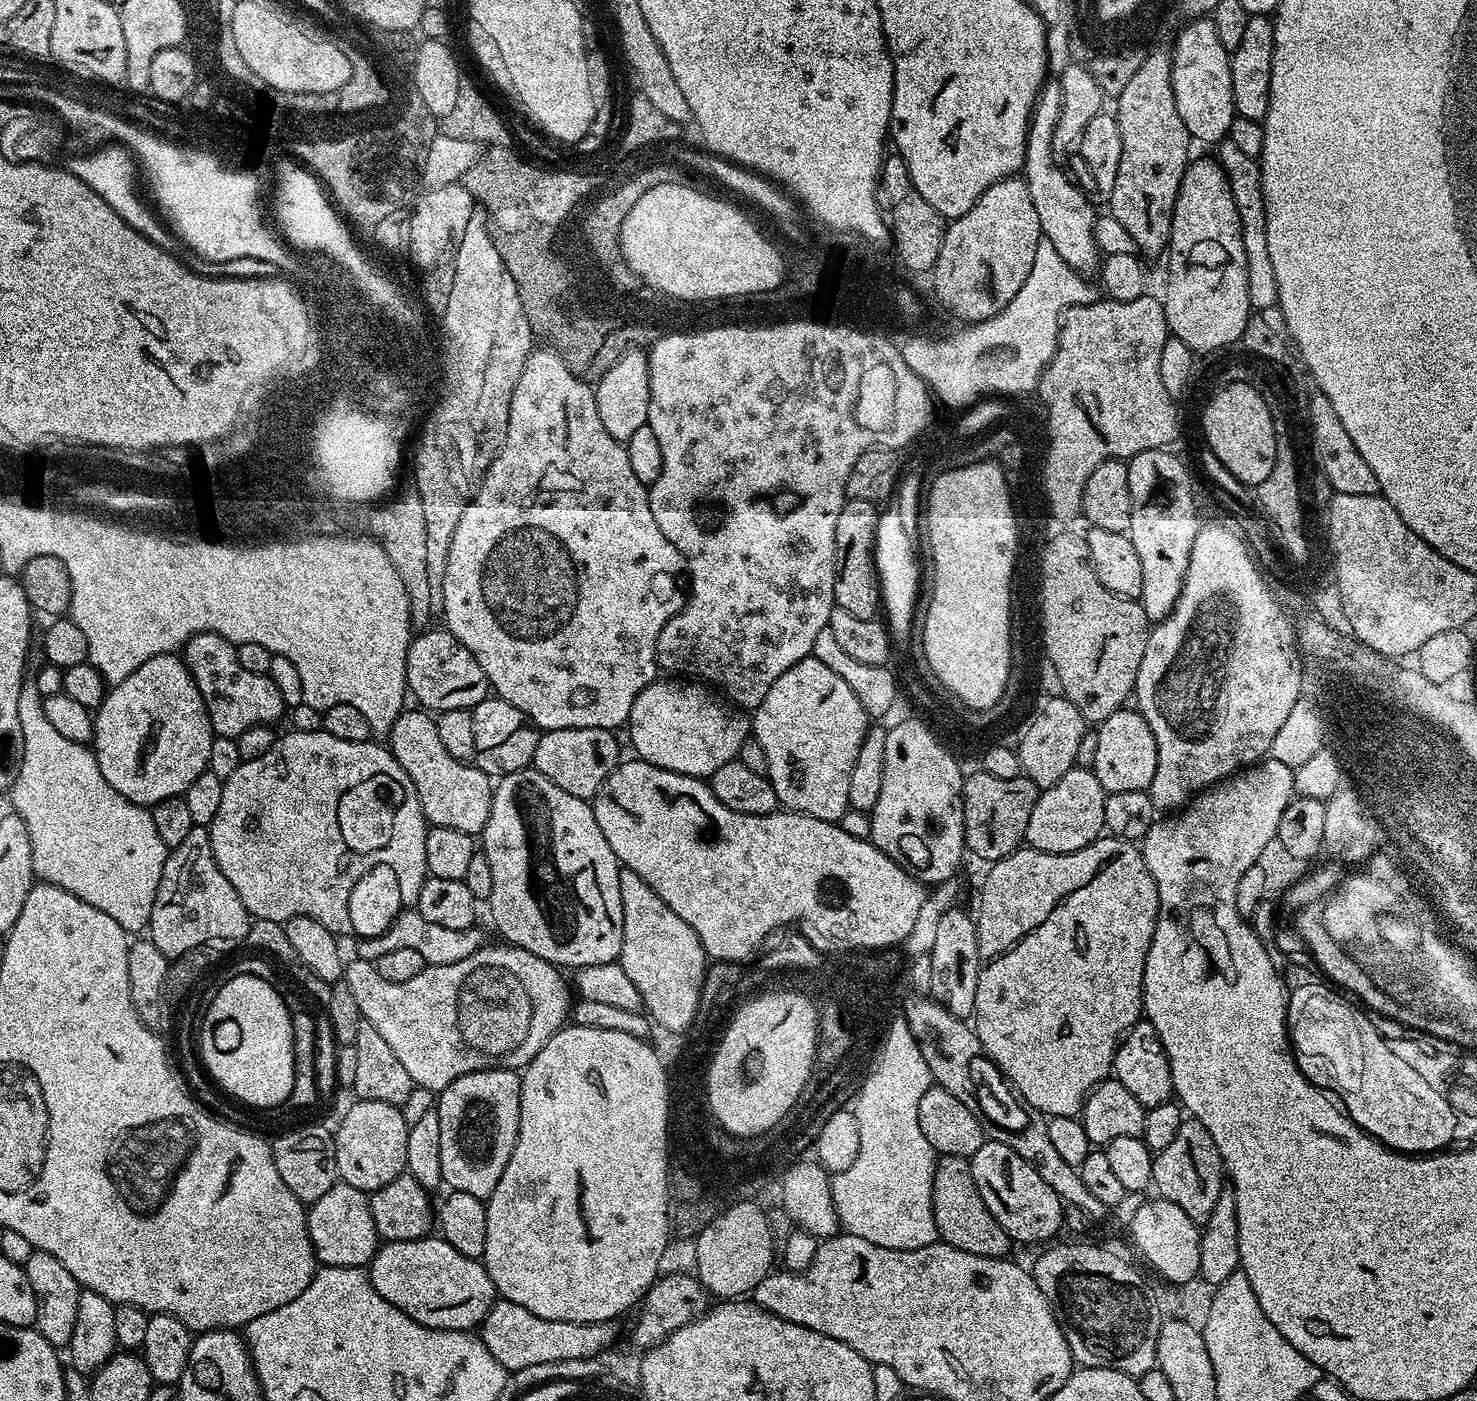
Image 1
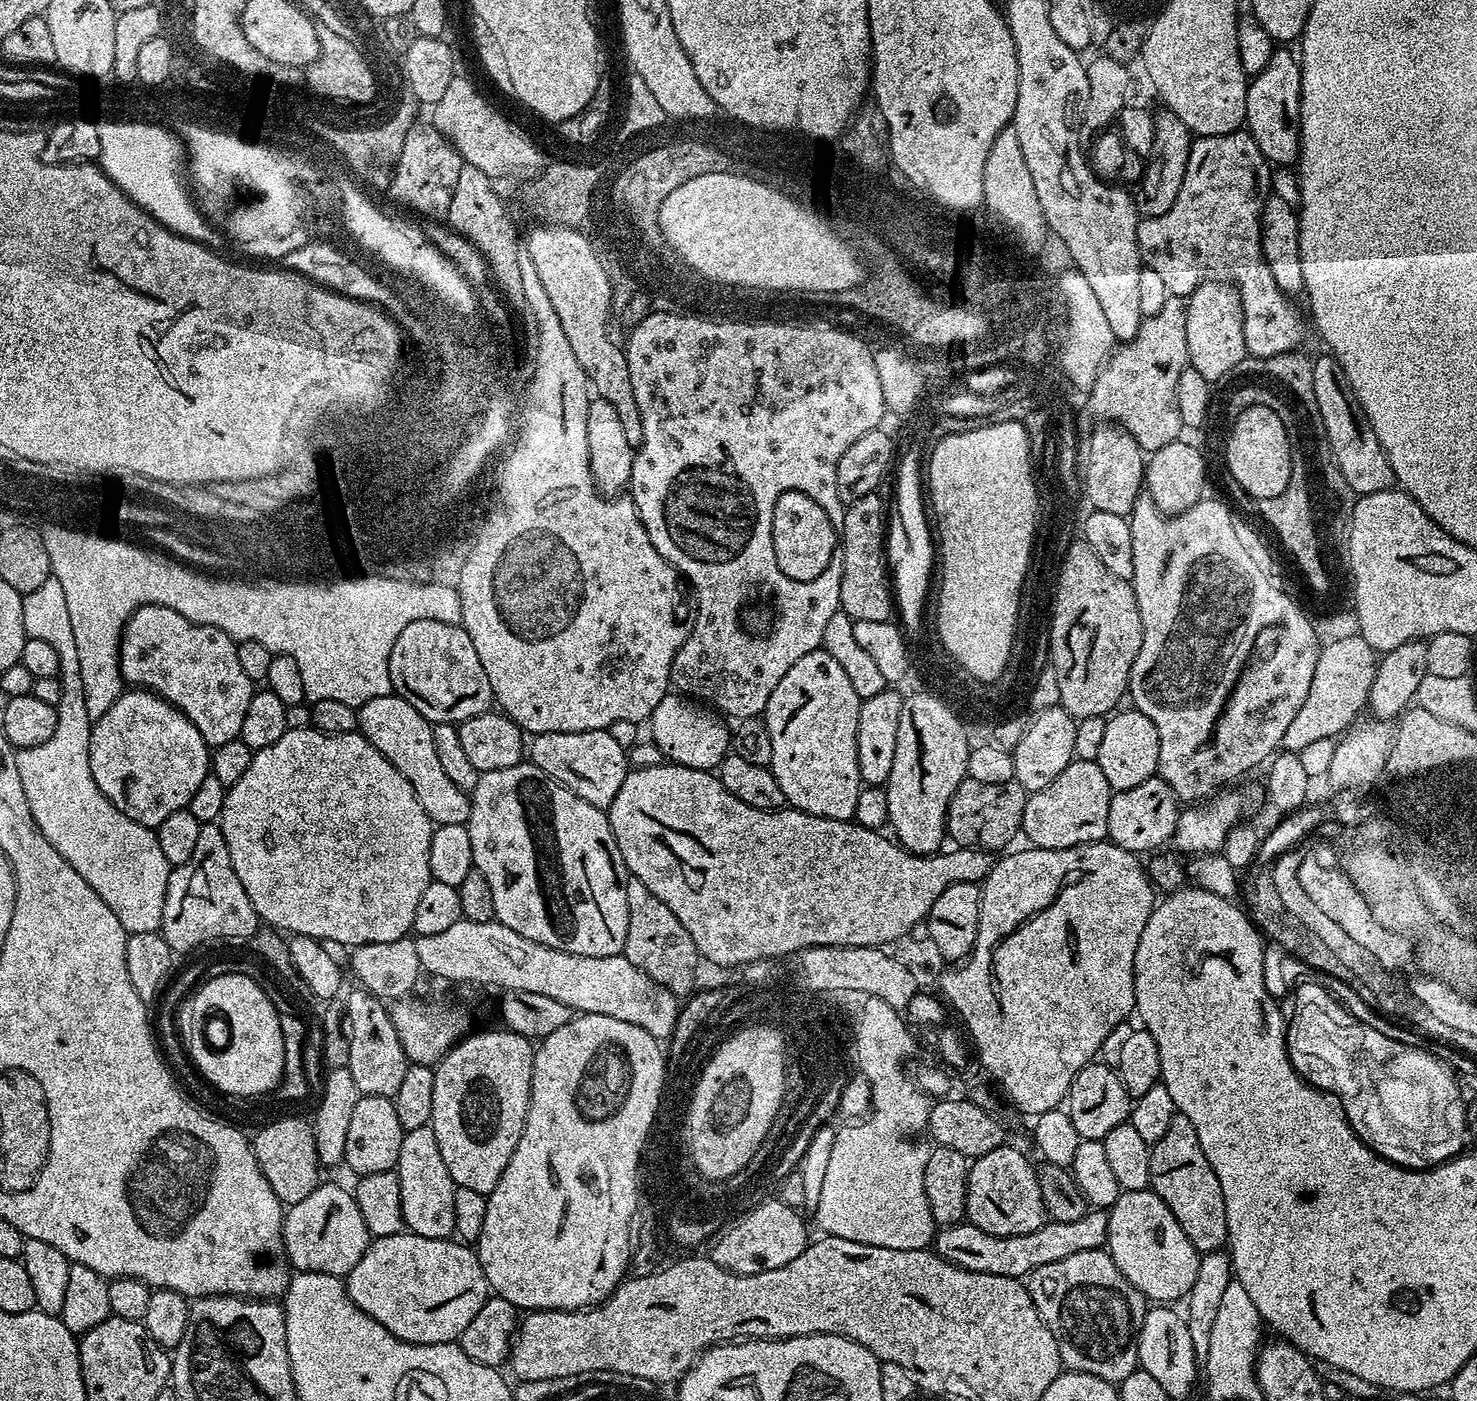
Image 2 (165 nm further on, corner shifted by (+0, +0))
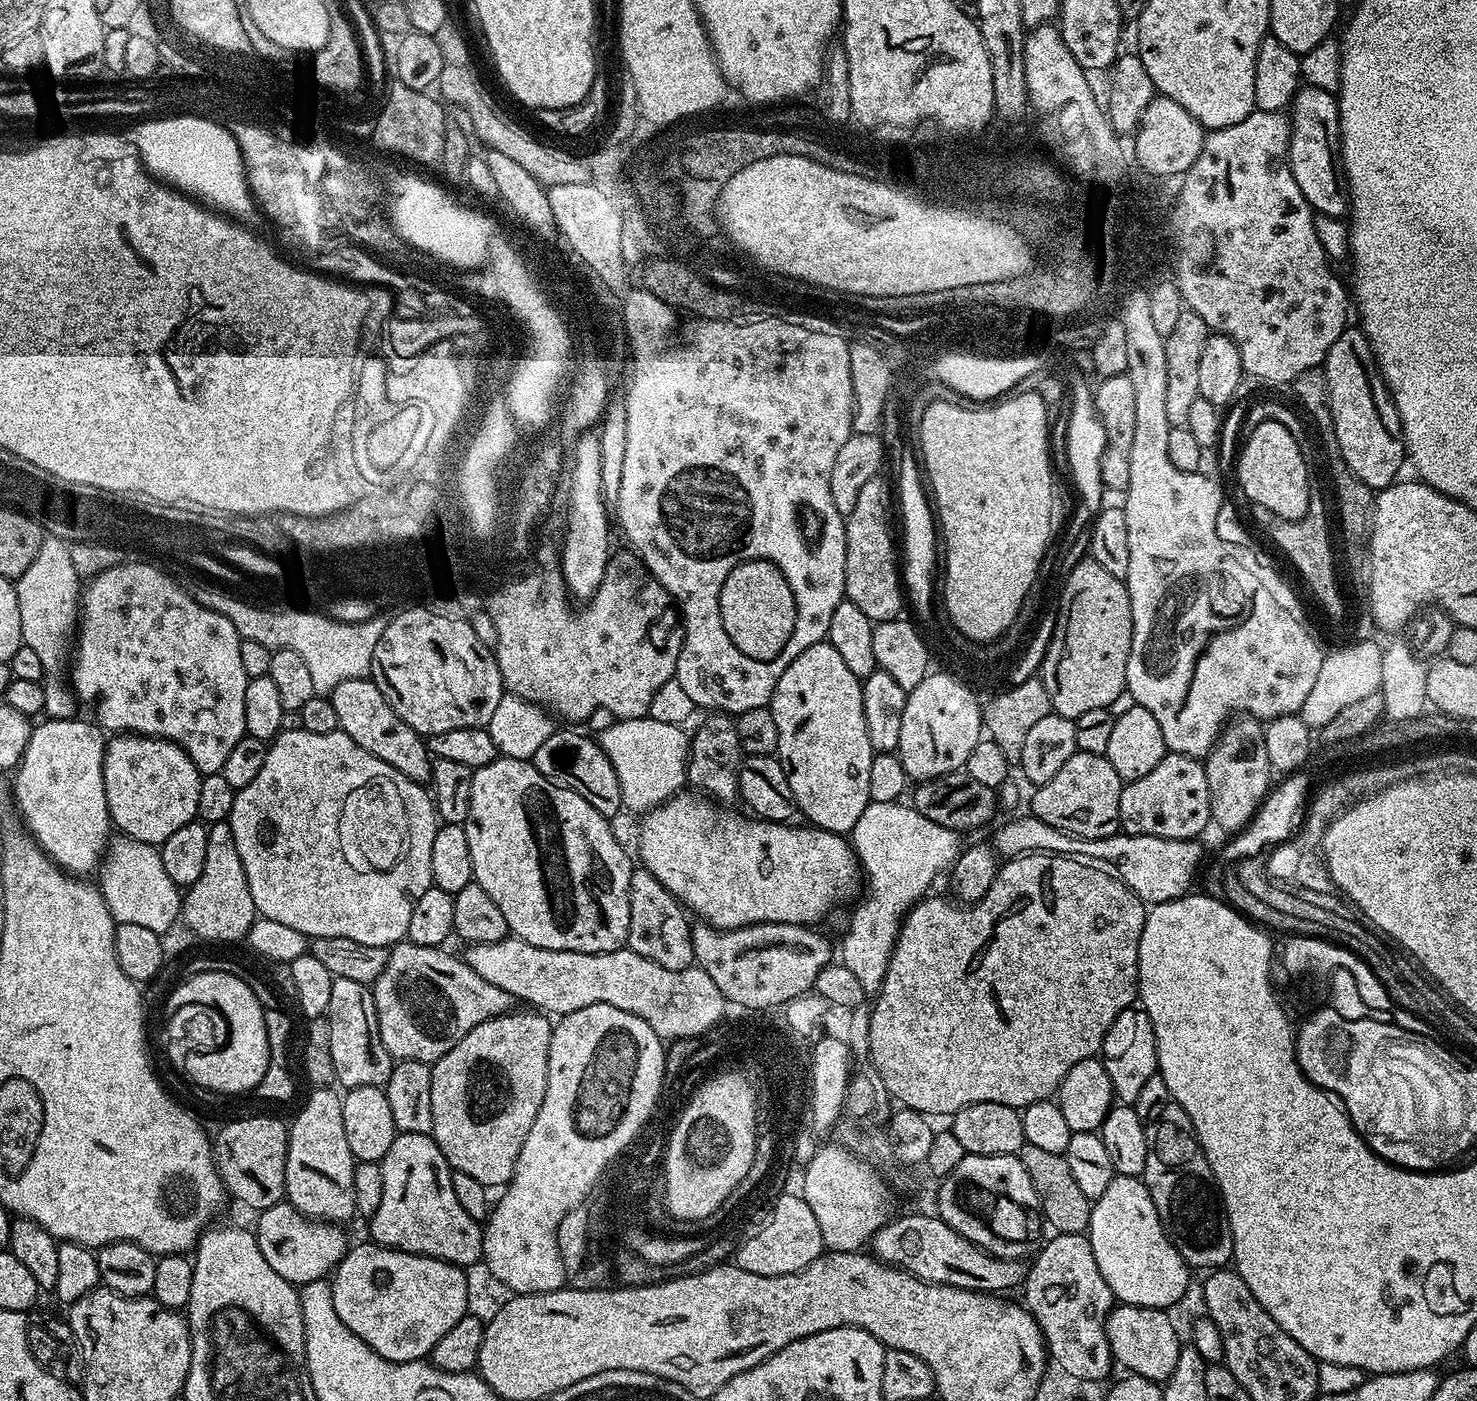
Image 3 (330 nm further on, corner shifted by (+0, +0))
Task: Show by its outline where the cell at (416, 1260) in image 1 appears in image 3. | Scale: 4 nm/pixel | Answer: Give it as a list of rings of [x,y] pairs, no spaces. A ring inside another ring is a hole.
[[[375,1242],[353,1243],[348,1253],[340,1259],[330,1276],[334,1314],[342,1318],[342,1326],[350,1330],[370,1350],[390,1362],[424,1360],[434,1350],[440,1339],[452,1329],[463,1316],[469,1315],[467,1308],[465,1269],[433,1256],[419,1256],[397,1248],[383,1248]]]

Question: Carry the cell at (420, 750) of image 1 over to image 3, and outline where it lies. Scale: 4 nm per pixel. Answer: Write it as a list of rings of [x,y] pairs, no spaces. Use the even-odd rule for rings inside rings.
[[[375,679],[347,680],[330,693],[334,710],[338,713],[339,731],[345,732],[362,750],[370,750],[374,758],[390,762],[394,770],[406,774],[414,782],[427,785],[432,779],[434,757],[425,737],[410,727],[392,708],[392,700]]]

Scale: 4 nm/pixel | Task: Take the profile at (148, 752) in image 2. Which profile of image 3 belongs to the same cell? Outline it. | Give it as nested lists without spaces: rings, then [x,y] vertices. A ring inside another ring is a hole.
[[[139,734],[113,735],[104,750],[104,785],[115,831],[138,842],[164,844],[170,834],[197,819],[201,775],[186,750],[170,740]]]

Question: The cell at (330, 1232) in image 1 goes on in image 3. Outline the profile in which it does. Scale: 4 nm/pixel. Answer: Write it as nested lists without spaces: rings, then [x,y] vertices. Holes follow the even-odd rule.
[[[287,1202],[263,1209],[259,1216],[260,1221],[254,1225],[258,1250],[262,1250],[262,1258],[270,1262],[270,1270],[286,1278],[286,1282],[303,1286],[315,1280],[324,1280],[348,1253],[350,1239],[340,1229],[343,1227],[339,1223],[311,1220]]]

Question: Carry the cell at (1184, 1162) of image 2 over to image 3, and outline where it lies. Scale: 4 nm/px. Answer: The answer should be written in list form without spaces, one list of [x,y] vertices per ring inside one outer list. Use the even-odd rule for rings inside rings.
[[[1171,1103],[1162,1110],[1158,1119],[1147,1125],[1148,1149],[1143,1182],[1150,1198],[1164,1221],[1164,1230],[1172,1239],[1178,1254],[1193,1269],[1220,1270],[1232,1260],[1234,1238],[1230,1218],[1225,1213],[1220,1198],[1220,1188],[1206,1162],[1206,1154],[1196,1137],[1190,1114],[1178,1103]]]

